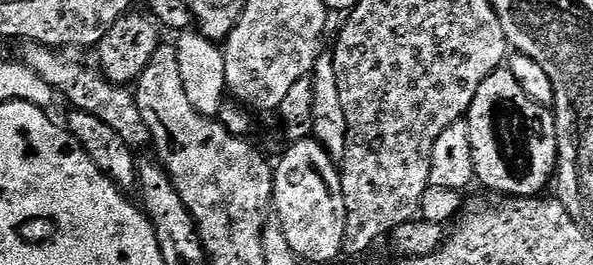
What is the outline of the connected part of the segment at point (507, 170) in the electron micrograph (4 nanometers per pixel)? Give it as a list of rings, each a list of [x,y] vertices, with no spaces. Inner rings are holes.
[[[503,67],[497,69],[492,75],[488,75],[488,79],[484,79],[484,83],[480,83],[480,91],[476,91],[476,99],[472,99],[472,107],[468,114],[470,122],[470,134],[472,135],[472,163],[474,164],[474,176],[477,184],[483,185],[486,189],[491,189],[494,193],[502,193],[506,199],[534,199],[546,189],[546,184],[551,184],[552,178],[555,176],[558,168],[558,136],[556,135],[556,123],[554,122],[554,114],[549,108],[539,107],[531,102],[528,94],[525,93],[524,87],[517,81],[516,76],[510,73],[509,68]]]

